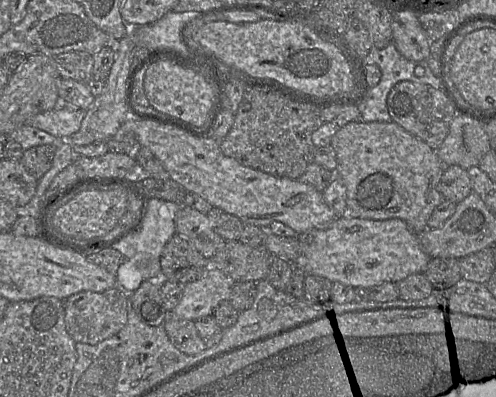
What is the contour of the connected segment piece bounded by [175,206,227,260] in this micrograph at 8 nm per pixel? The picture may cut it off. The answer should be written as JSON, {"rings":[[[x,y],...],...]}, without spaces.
{"rings":[[[181,206],[175,217],[176,234],[187,241],[207,260],[227,242],[213,229],[207,214],[188,206]]]}

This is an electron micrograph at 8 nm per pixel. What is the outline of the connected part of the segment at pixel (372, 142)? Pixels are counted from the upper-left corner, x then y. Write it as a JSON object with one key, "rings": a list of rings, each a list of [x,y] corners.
{"rings":[[[350,122],[339,128],[330,145],[336,153],[336,178],[346,187],[347,215],[370,220],[398,218],[415,233],[427,229],[427,221],[436,206],[445,201],[438,191],[444,165],[435,150],[395,122]]]}

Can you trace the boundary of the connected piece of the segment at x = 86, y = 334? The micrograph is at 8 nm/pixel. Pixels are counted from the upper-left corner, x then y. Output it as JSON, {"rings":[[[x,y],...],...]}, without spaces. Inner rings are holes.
{"rings":[[[118,286],[104,292],[82,291],[66,298],[65,327],[76,343],[96,345],[117,334],[127,323],[127,295]]]}

